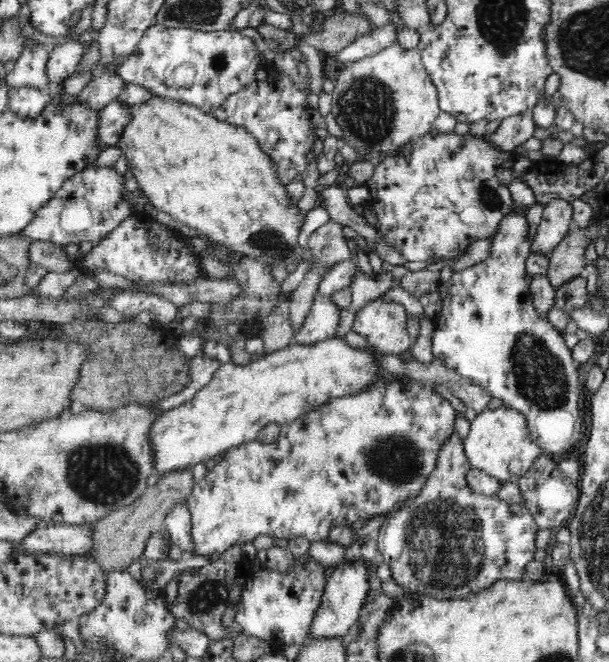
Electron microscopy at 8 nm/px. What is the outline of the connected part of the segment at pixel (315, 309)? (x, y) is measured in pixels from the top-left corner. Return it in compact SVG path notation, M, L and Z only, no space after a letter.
M316 294L308 317L302 327L294 332L292 344L310 346L332 339L337 330L341 312L342 310L332 302L331 297Z

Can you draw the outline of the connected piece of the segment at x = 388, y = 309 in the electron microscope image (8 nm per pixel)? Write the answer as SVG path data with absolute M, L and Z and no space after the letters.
M378 297L354 314L351 331L366 338L376 351L400 355L413 348L406 321L407 312L402 304Z

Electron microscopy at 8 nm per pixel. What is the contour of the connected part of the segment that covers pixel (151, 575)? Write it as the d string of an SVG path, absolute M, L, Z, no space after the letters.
M186 551L180 560L169 557L153 561L142 556L132 563L126 570L144 589L151 591L164 590L166 584L176 580L177 576L190 568L201 568L210 564L212 556L188 555Z

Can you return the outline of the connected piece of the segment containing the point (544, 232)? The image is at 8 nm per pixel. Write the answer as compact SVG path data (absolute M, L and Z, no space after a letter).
M556 199L543 210L536 236L531 242L530 253L549 257L560 241L568 234L572 225L572 205L566 200Z

